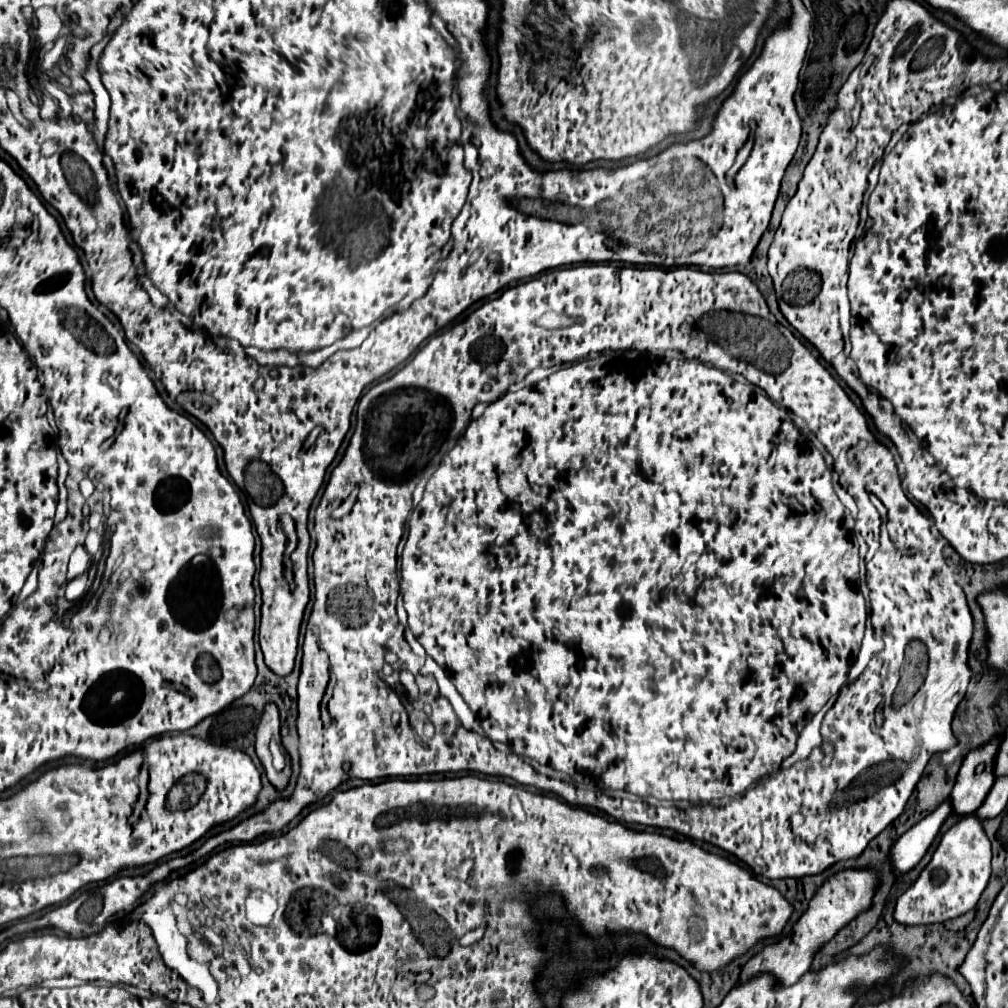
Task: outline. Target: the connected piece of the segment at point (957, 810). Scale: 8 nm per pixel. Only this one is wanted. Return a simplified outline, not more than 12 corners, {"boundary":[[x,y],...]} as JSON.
{"boundary":[[1001,738],[963,758],[949,796],[953,814],[969,816],[995,782]]}

